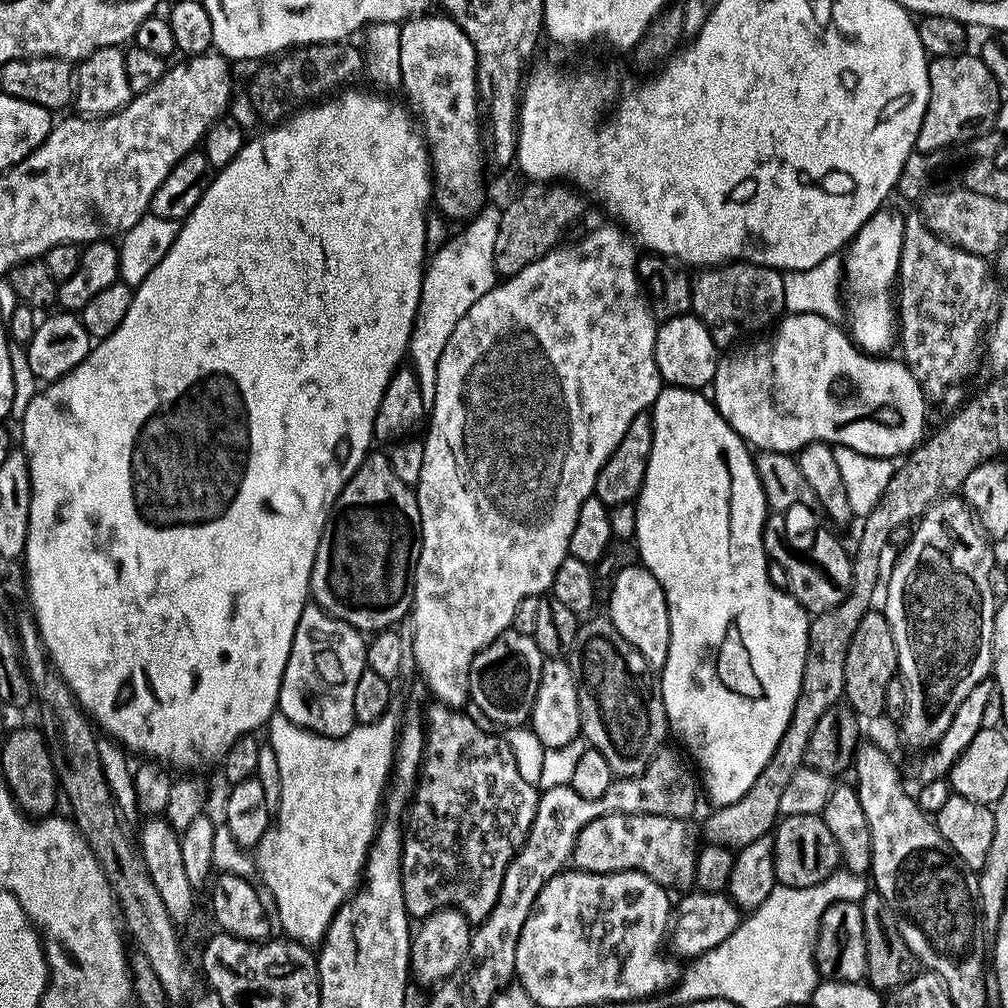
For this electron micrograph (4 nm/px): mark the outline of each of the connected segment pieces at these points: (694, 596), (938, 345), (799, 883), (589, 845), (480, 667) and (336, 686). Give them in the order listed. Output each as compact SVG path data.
M661 387L656 403L650 409L654 442L650 450L650 462L646 466L644 484L640 487L640 495L635 501L636 535L634 543L638 560L648 569L662 586L668 603L670 618L670 650L666 654L666 662L658 676L658 687L662 694L662 702L666 706L668 727L688 747L687 755L694 761L699 775L702 777L702 788L708 791L713 805L733 804L754 786L758 774L762 774L762 766L770 762L776 753L778 738L786 730L790 722L790 714L794 714L794 702L798 702L798 694L802 686L802 666L806 662L806 646L808 645L809 613L783 587L775 588L768 577L770 561L764 551L764 522L770 515L770 509L762 482L758 482L756 462L749 445L722 418L715 403L703 391L694 388Z
M912 214L905 219L898 277L898 348L904 351L903 363L912 371L929 401L942 399L971 370L976 351L979 348L981 351L982 337L998 304L995 279L997 277L990 271L985 257L975 256L946 243L924 225L919 215Z
M814 813L784 816L771 833L774 846L774 874L777 885L785 888L805 888L820 884L834 874L842 864L840 847L826 826L823 815Z
M607 812L604 816L594 818L576 836L574 850L570 861L571 867L577 872L645 872L650 879L658 882L663 888L676 894L684 894L696 882L696 854L698 843L698 828L692 825L691 819L679 820L666 818L658 814L622 814Z
M509 630L498 634L494 642L490 642L470 662L468 671L468 694L471 703L476 703L476 708L484 712L485 721L493 720L504 728L516 728L519 724L527 725L532 718L532 707L534 698L538 694L538 678L542 674L542 666L545 662L545 655L536 644L536 639L515 630Z
M315 602L305 604L294 630L294 642L290 646L290 658L280 683L278 710L290 722L300 728L309 728L319 736L344 736L356 727L354 718L354 686L366 670L366 640L361 632L344 620L339 620L324 612Z

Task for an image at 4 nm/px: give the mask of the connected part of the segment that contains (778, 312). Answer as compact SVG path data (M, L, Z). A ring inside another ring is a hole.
M729 262L692 276L692 311L708 327L717 349L728 350L739 336L771 329L785 315L784 276L775 268L747 262Z

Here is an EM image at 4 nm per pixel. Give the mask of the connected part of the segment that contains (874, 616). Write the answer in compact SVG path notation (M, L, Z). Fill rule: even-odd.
M869 610L862 618L862 622L858 622L858 628L854 630L854 638L850 638L850 650L846 654L844 700L847 707L851 708L860 718L864 718L864 716L883 717L885 715L886 686L890 686L890 682L897 679L897 676L896 647L894 646L894 634L890 630L890 622L884 617L883 611Z

